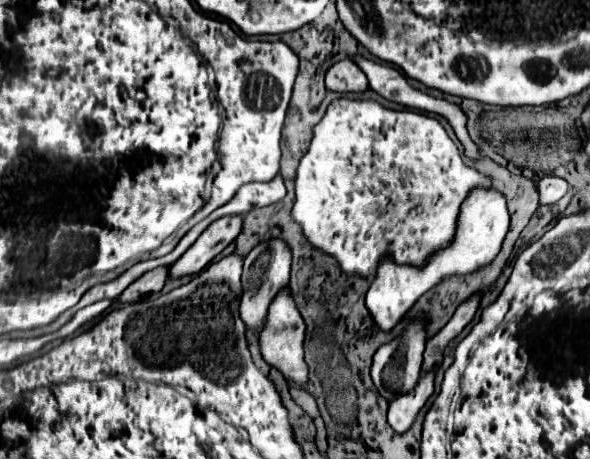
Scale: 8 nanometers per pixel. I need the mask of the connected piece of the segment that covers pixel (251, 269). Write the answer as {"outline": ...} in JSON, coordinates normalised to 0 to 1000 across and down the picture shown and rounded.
{"outline":[[[456,519],[449,527],[439,527],[419,558],[412,580],[412,645],[408,645],[408,697],[425,719],[439,719],[449,697],[453,662],[463,654],[463,645],[490,619],[490,588],[493,588],[493,545],[480,523]]]}

